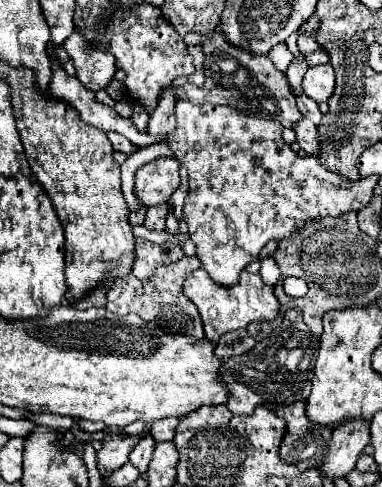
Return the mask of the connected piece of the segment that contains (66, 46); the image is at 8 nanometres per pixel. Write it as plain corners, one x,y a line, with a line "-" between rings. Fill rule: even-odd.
75,30
63,44
61,48
69,54
69,58
75,64
77,70
77,78
93,92
105,88
113,74
115,74
115,58
111,52
107,50
99,50
89,46
89,42
85,42
83,34
79,30

